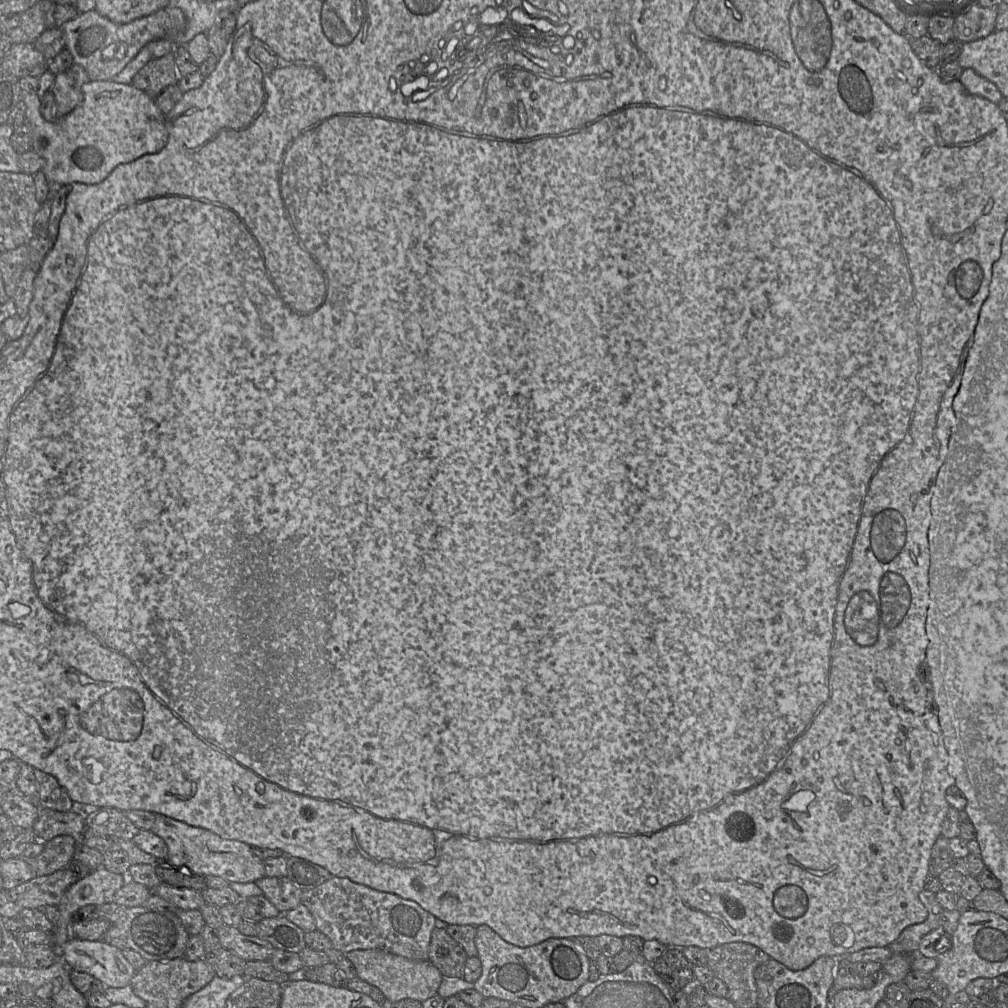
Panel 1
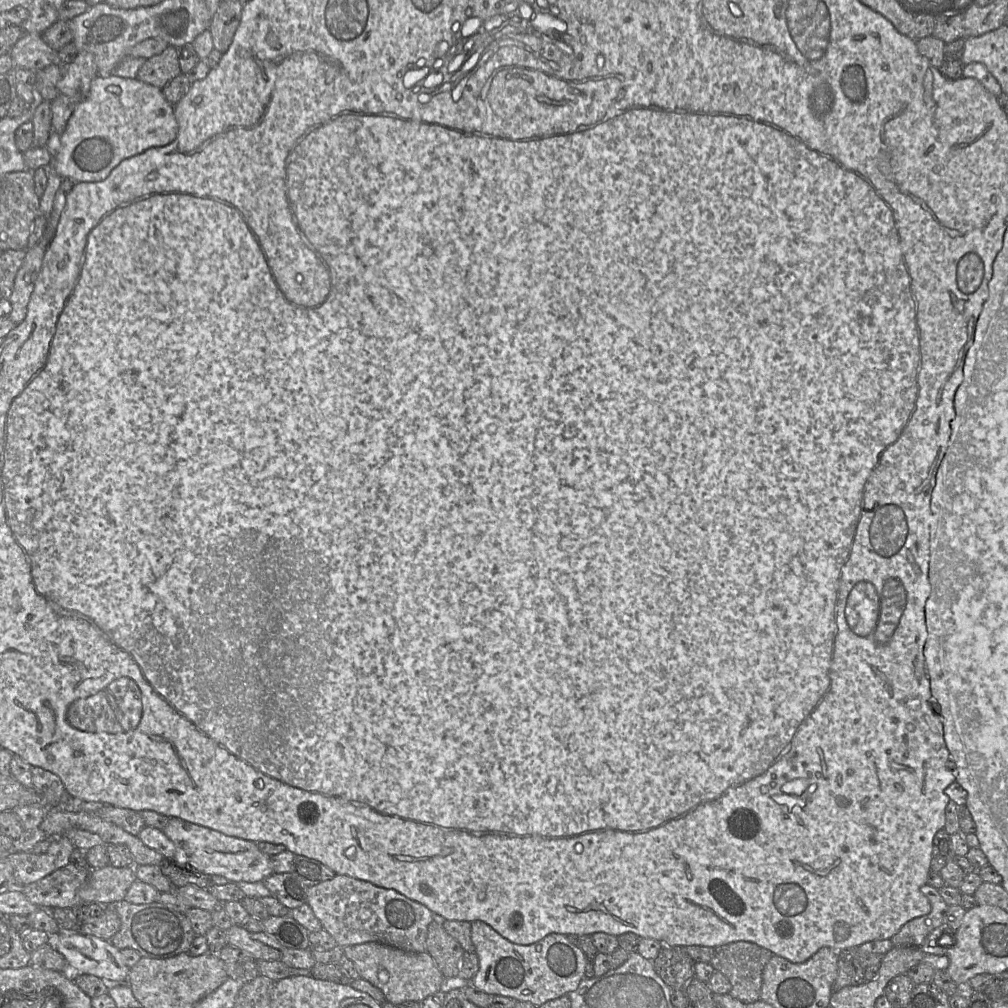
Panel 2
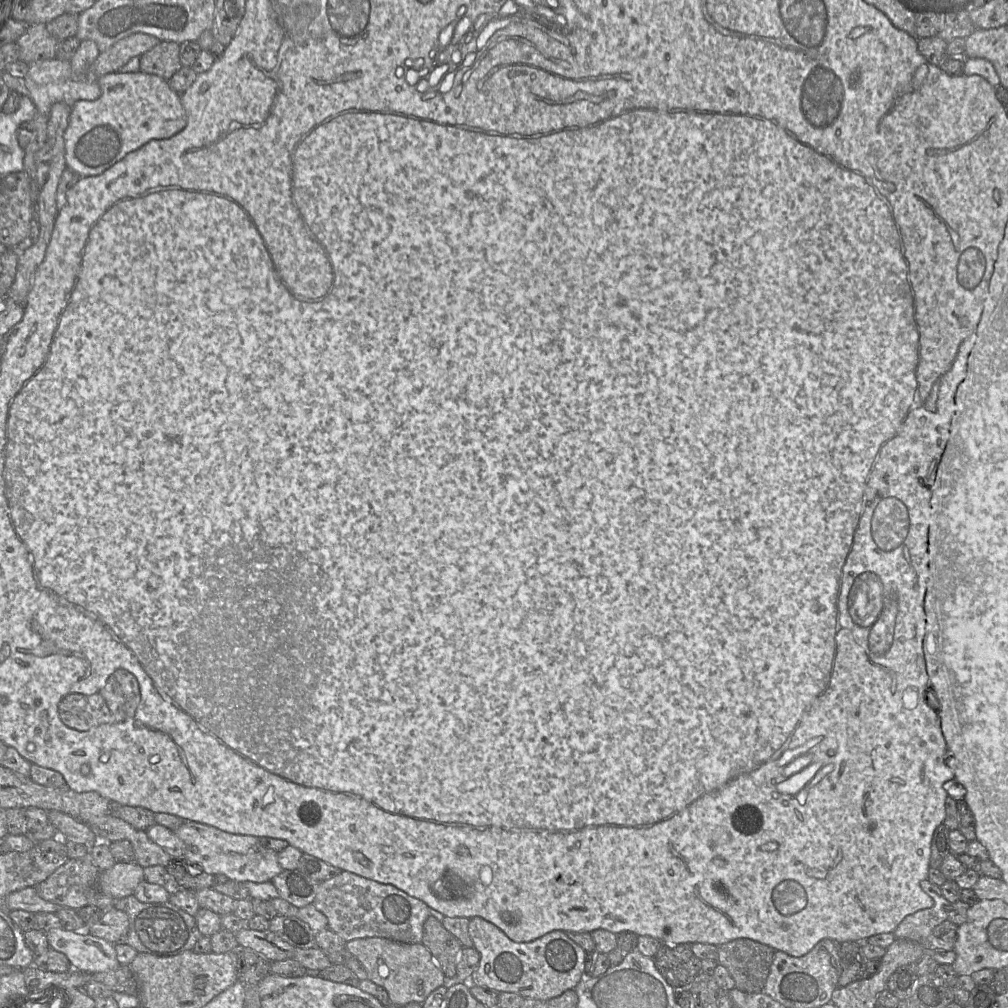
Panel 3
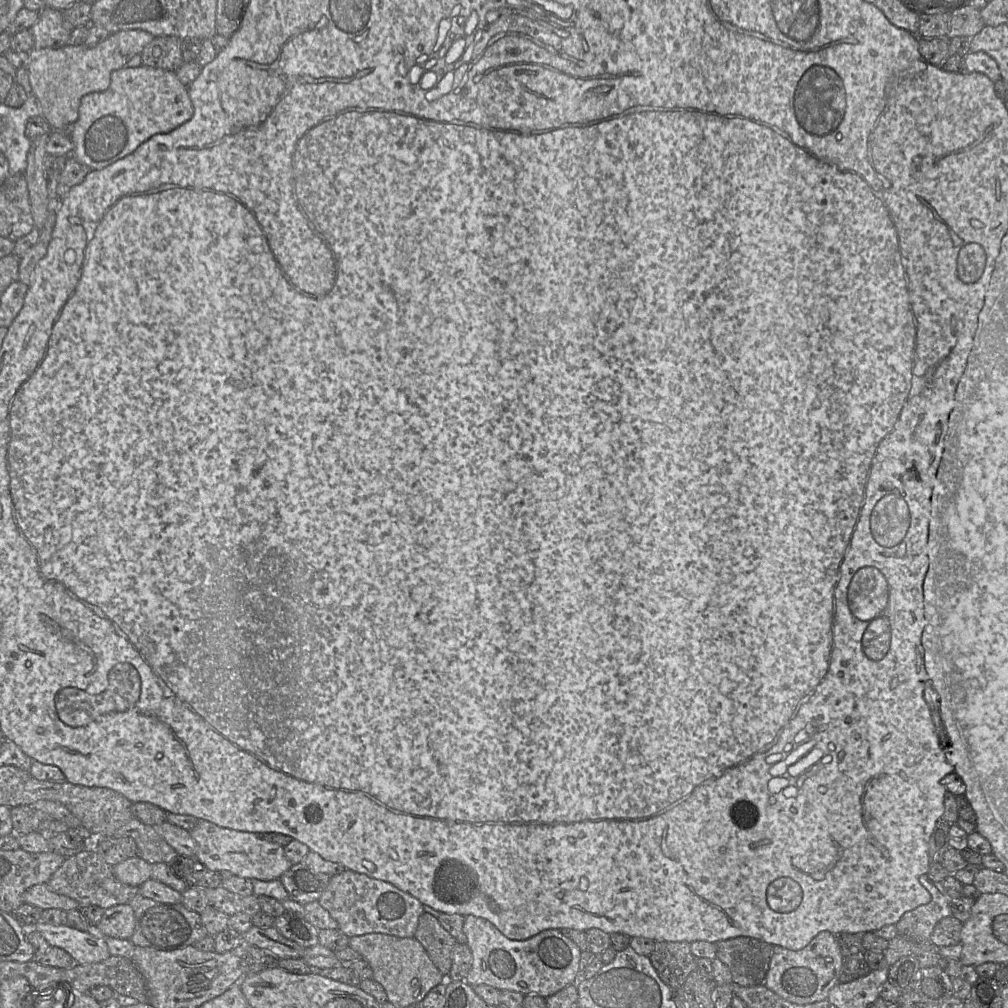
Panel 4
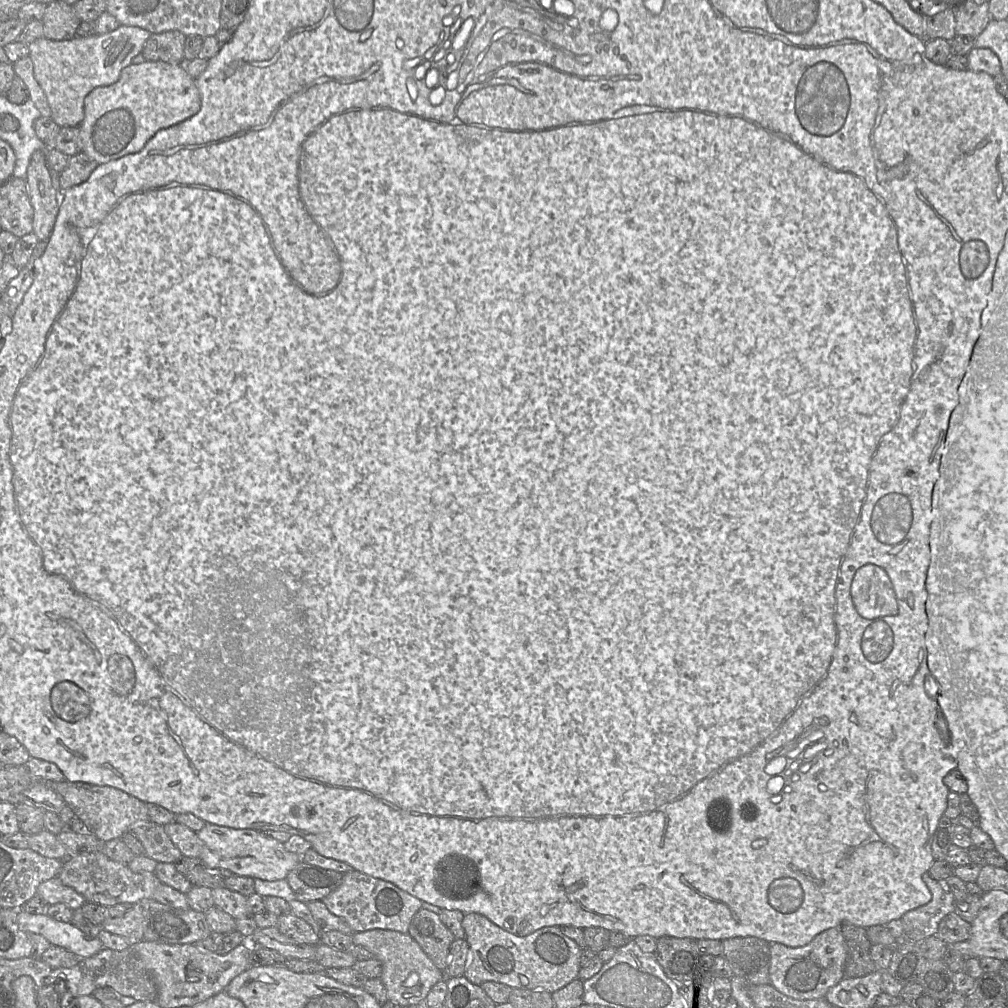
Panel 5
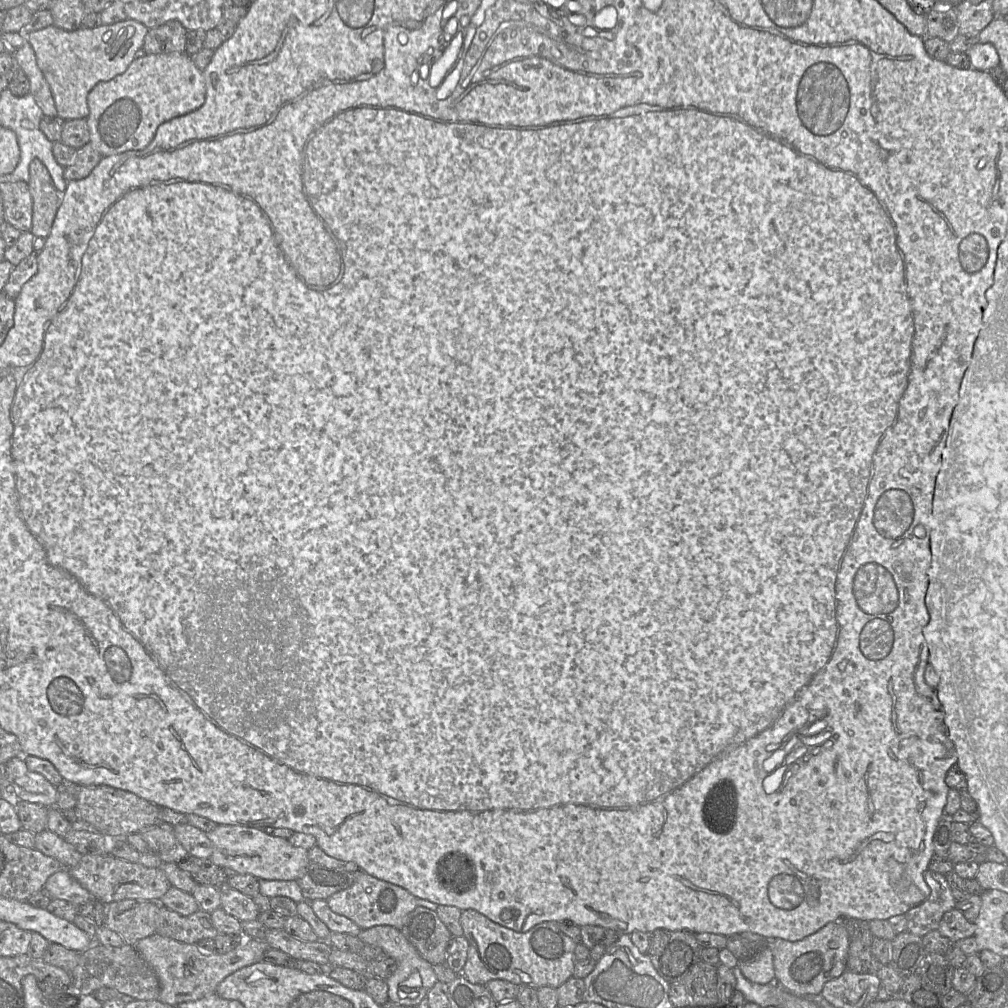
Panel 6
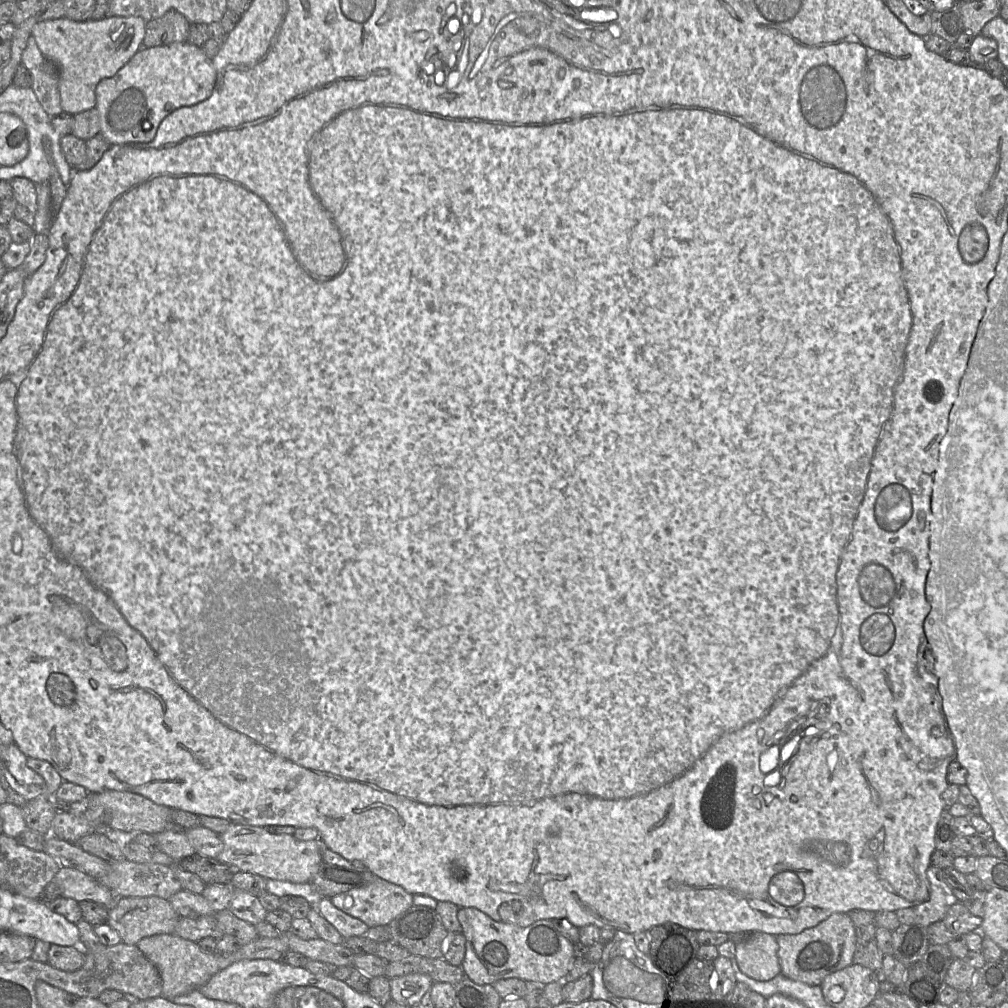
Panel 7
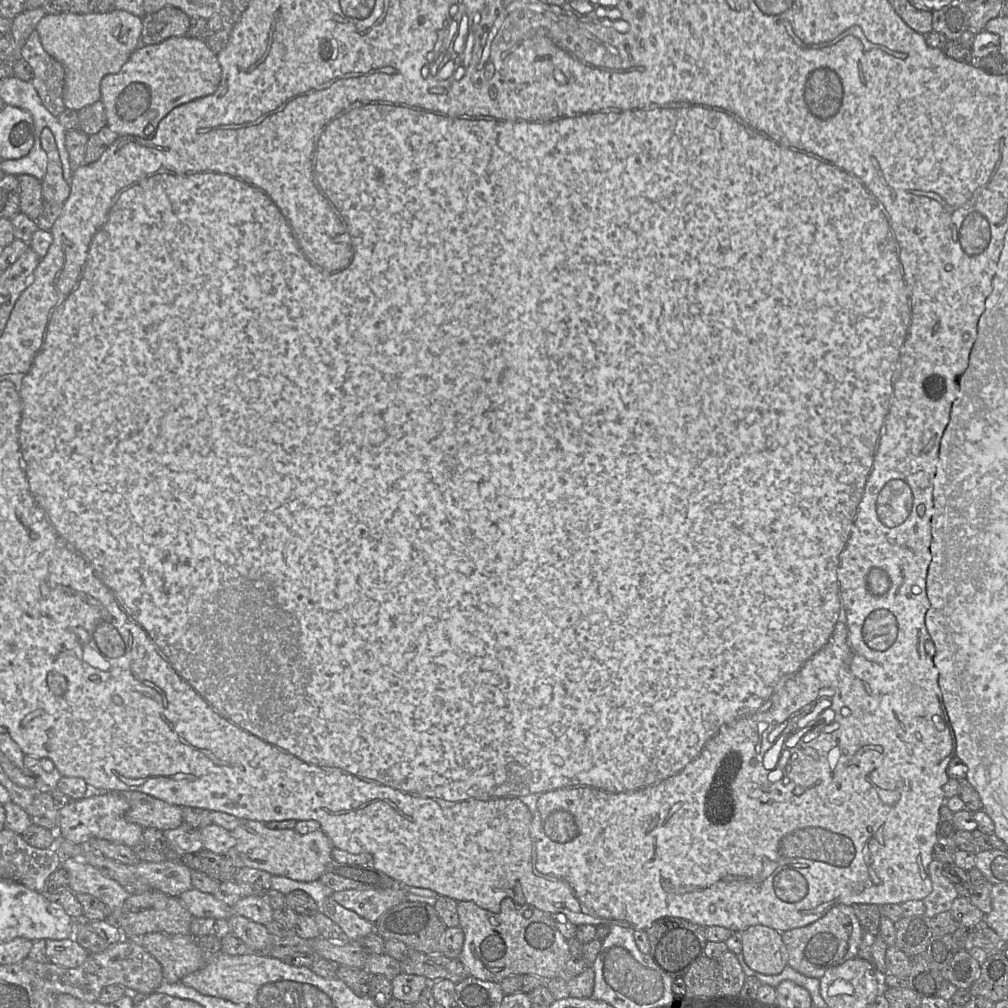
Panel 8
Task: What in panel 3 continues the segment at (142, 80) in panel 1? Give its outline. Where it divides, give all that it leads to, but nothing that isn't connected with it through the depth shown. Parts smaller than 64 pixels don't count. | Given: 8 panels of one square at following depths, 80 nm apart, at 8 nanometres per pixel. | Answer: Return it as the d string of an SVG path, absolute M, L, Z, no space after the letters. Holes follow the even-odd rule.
M160 41L140 58L141 72L159 76L166 81L182 67L179 44L172 41Z

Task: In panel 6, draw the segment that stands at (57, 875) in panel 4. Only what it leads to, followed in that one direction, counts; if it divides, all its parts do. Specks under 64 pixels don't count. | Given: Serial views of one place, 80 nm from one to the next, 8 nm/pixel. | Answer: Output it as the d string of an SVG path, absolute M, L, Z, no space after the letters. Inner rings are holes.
M85 854L76 866L68 870L70 875L91 893L94 900L105 905L125 899L159 902L171 887L160 867L148 868L112 855Z

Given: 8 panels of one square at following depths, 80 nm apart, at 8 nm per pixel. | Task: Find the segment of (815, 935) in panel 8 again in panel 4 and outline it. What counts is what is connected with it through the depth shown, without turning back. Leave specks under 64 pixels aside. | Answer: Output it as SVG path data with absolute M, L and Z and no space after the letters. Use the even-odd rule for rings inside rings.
M822 931L800 950L773 945L773 954L765 985L783 999L795 1004L810 1004L827 999L830 990L839 982L843 965L838 936Z

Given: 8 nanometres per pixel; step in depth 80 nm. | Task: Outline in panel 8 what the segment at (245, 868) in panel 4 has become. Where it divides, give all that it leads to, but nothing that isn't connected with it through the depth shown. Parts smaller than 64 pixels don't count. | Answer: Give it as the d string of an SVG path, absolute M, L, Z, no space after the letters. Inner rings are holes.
M242 821L230 832L236 844L225 856L238 868L248 867L266 871L272 876L282 876L300 882L319 880L332 862L333 845L329 837L321 830L299 834L294 829L270 829L264 822Z

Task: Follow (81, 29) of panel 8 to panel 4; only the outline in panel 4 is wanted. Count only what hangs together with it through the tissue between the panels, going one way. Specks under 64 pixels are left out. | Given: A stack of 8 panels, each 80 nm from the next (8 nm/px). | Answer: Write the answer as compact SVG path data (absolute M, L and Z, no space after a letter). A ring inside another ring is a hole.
M123 30L110 34L95 47L65 45L61 48L33 48L29 52L28 74L32 94L38 102L41 115L52 130L69 129L77 121L82 97L103 92L111 83L111 74L123 68L135 55L141 54L154 36L144 30Z

